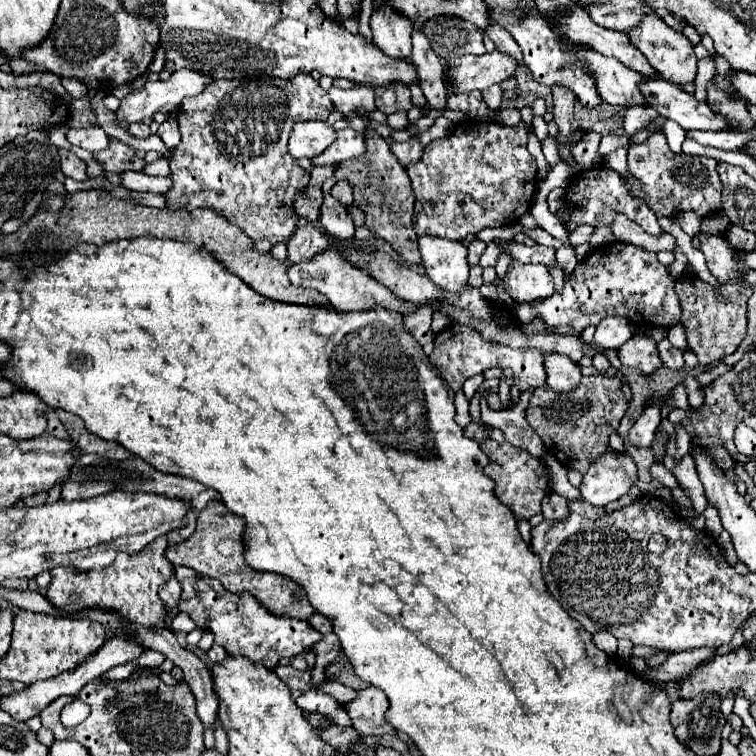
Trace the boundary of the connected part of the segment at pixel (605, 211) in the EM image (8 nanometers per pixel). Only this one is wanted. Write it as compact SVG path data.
M608 165L576 173L570 179L568 187L566 187L566 201L570 203L570 215L564 221L566 231L574 231L578 225L608 227L608 225L612 225L612 221L614 221L616 215L626 215L628 219L636 221L646 233L650 233L650 235L660 235L662 233L662 229L660 229L658 221L656 221L654 211L644 201L640 201L638 197L634 197L628 191L628 187L624 185L622 177L614 169L610 169Z

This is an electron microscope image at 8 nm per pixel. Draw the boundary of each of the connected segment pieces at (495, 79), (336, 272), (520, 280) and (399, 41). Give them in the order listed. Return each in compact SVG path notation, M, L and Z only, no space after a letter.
M494 49L486 55L464 55L458 59L450 59L448 75L452 79L452 93L466 93L472 89L484 91L490 85L502 83L514 77L518 63L510 59L510 55Z
M322 251L322 255L316 255L314 259L308 259L306 263L298 263L298 265L292 263L286 269L286 275L294 285L310 287L310 289L316 289L322 295L326 295L330 305L336 311L364 311L374 305L382 305L390 311L398 311L398 313L406 315L416 309L414 303L398 299L392 291L382 287L382 283L378 283L376 279L370 279L370 275L366 275L366 271L358 271L358 267L346 263L346 259L342 259L338 255L338 251Z
M512 263L506 271L504 289L518 303L530 303L554 293L548 267L534 263Z
M376 1L376 9L370 17L370 29L372 29L374 43L386 55L396 57L396 59L410 57L412 27L414 27L414 23L410 23L410 19L406 19L406 15L402 15L400 11L394 11L390 5L386 5L382 1Z

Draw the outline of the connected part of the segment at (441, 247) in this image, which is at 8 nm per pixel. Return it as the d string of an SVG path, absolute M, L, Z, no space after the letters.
M418 237L424 273L442 289L458 291L468 281L468 245L462 241L448 241L438 237Z

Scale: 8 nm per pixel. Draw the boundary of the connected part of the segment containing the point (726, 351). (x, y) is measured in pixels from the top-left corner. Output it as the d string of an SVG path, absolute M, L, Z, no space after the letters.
M680 275L676 279L676 295L682 309L682 325L688 337L688 349L696 353L702 365L718 361L738 349L746 337L746 303L752 295L752 285L742 283L720 283L720 289L694 277Z

